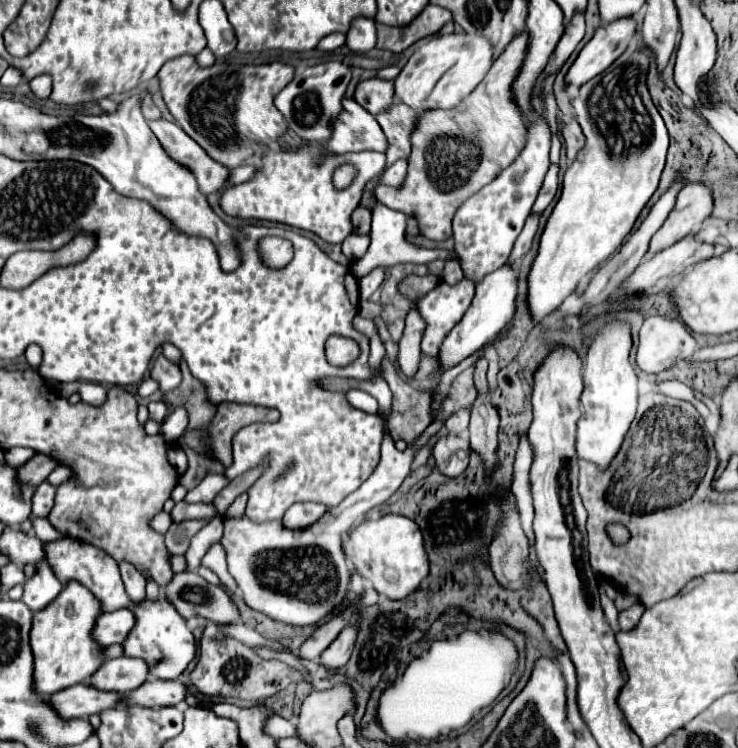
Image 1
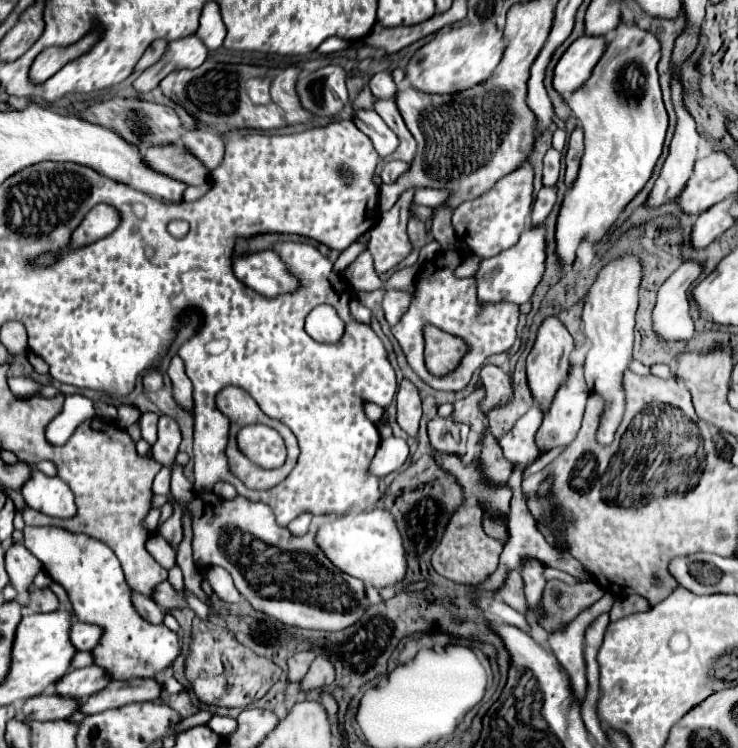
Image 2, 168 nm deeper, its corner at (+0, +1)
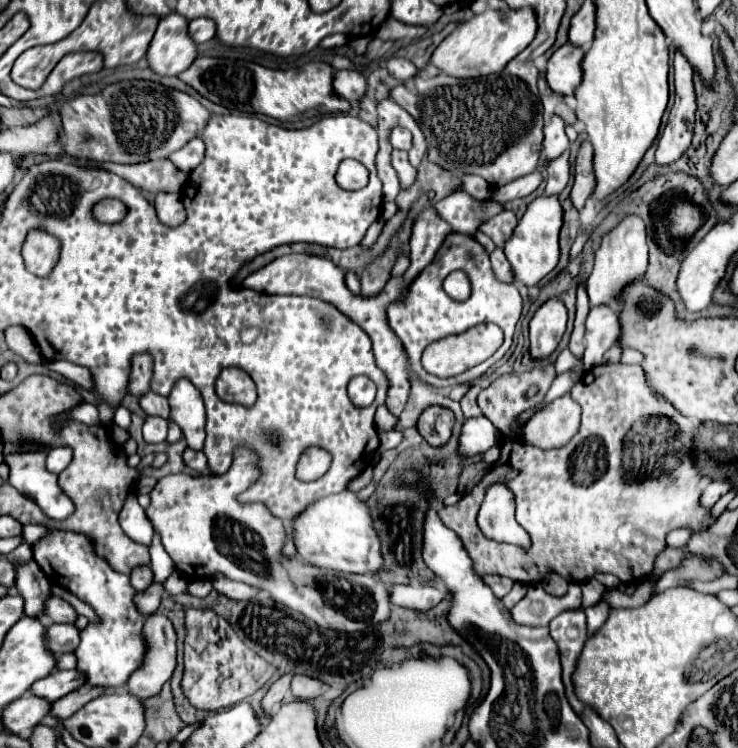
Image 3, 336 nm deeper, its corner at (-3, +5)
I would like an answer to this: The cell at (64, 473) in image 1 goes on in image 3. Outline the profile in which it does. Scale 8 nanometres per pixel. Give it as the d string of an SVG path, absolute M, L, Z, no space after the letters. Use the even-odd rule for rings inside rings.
M55 447L49 451L49 457L47 457L47 469L55 475L59 475L73 459L73 451L69 451L67 447Z

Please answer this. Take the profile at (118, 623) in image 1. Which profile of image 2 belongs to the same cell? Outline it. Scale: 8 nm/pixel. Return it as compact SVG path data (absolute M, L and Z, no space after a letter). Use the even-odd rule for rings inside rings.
M74 621L72 629L70 629L70 639L74 641L74 647L78 651L92 651L94 645L98 645L98 641L100 641L100 633L102 633L102 627L98 627L98 625Z

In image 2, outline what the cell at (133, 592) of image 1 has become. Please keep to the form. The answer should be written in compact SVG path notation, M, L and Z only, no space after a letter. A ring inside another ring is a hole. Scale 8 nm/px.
M132 591L132 605L136 607L136 611L138 611L146 621L156 623L156 625L162 623L162 619L164 619L164 611L162 611L150 597Z

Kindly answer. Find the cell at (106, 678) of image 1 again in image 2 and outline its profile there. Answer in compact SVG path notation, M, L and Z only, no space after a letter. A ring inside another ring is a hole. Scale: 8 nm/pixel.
M90 665L84 669L74 669L62 677L56 685L56 693L64 697L74 697L74 699L84 699L92 697L98 693L98 689L104 689L112 681L110 673L104 673L102 667Z

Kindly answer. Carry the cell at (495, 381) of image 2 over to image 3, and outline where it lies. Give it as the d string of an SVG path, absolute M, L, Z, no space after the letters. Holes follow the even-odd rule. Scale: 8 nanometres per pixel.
M549 363L547 367L535 367L525 373L501 375L479 393L477 403L483 415L503 435L501 455L489 469L489 473L479 481L479 485L463 495L459 503L441 507L439 517L449 529L459 535L479 575L503 575L511 577L513 581L521 581L521 571L525 571L529 585L541 583L549 573L557 573L567 581L573 579L573 583L581 583L595 573L613 573L621 579L621 583L639 581L653 571L653 561L657 553L665 549L665 537L671 529L691 527L695 533L699 533L715 523L715 519L709 517L709 509L699 505L699 475L695 473L695 465L689 459L693 435L691 431L695 429L695 425L687 419L679 419L681 415L677 411L665 407L665 401L649 391L645 373L639 365L603 363L589 369L571 391L573 401L581 405L581 427L577 435L559 449L543 451L539 447L533 447L531 443L521 441L521 427L517 429L515 423L523 411L537 409L543 403L554 377L554 364ZM529 385L537 385L539 391L533 399L527 401L525 397L521 397L521 393L525 393ZM495 483L505 483L509 489L513 489L517 501L517 521L531 535L529 551L517 545L497 543L481 533L477 525L477 513L483 503L485 491Z

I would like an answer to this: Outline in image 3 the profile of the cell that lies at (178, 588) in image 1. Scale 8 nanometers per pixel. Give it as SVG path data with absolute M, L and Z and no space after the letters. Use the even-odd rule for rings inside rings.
M139 565L137 569L133 569L129 579L131 579L131 585L135 591L145 591L153 581L153 573L151 573L149 565Z

